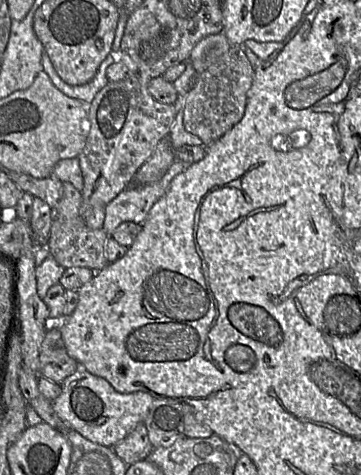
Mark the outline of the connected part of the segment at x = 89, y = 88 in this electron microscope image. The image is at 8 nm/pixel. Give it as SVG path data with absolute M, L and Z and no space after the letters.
M114 51L102 61L95 77L90 82L83 85L70 85L65 83L56 73L48 55L44 52L42 56L43 71L49 76L54 86L68 97L87 103L90 103L96 94L109 83L106 77L108 66L113 62L120 61L122 61L122 52Z

